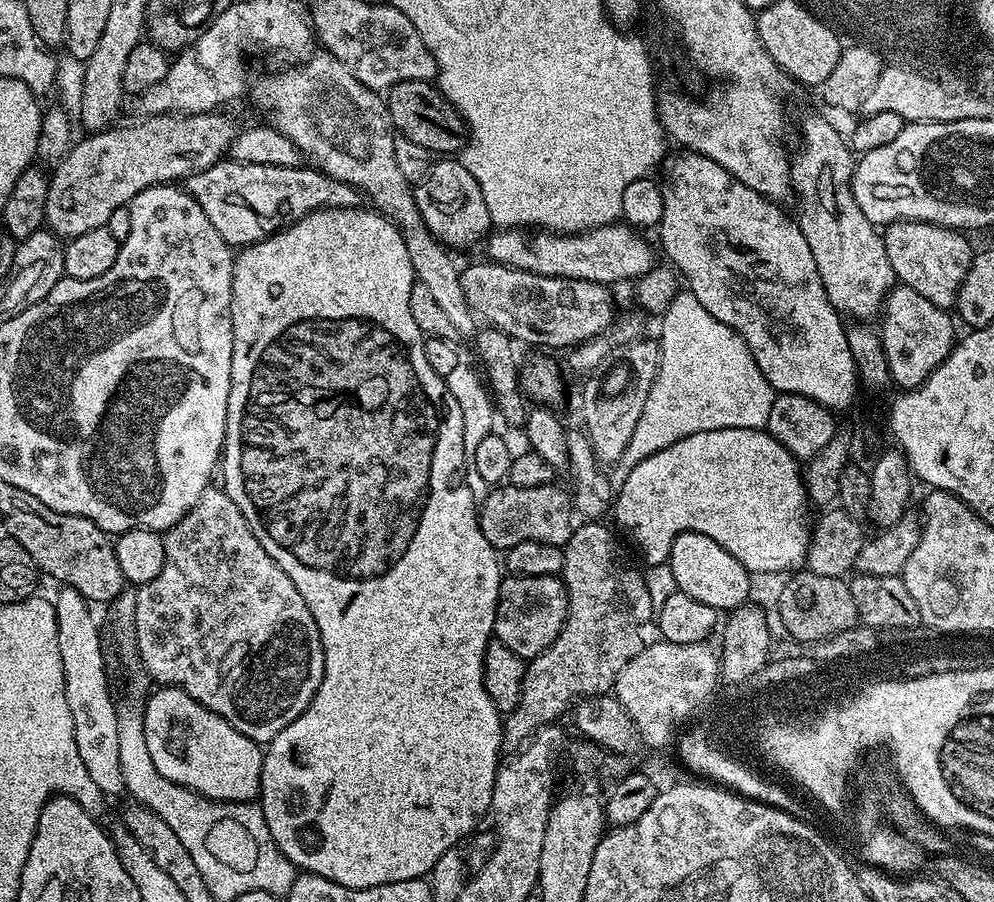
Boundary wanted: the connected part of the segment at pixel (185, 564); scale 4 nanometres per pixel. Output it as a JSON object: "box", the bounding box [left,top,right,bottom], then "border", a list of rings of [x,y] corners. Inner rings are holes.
{"box":[134,486,324,746],"border":[[[210,486],[198,498],[196,505],[176,523],[173,528],[169,528],[163,533],[164,549],[166,550],[166,562],[162,570],[158,573],[158,578],[154,582],[146,582],[135,589],[136,609],[134,610],[134,647],[139,663],[143,671],[157,685],[170,688],[183,688],[190,698],[202,702],[214,714],[226,718],[234,730],[238,730],[246,738],[256,741],[264,746],[268,741],[273,740],[294,718],[298,718],[310,706],[316,691],[320,689],[320,684],[324,680],[324,647],[320,641],[320,631],[314,622],[314,614],[310,614],[310,606],[302,594],[298,594],[298,586],[290,582],[286,570],[266,554],[262,542],[254,538],[242,510],[234,506],[234,502],[228,497],[223,487]]]}

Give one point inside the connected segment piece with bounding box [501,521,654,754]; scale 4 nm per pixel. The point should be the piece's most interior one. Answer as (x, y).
(609, 603)

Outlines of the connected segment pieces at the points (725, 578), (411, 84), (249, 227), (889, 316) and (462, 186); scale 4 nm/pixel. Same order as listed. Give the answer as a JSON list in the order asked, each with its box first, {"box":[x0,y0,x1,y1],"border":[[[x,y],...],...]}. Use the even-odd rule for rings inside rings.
[{"box":[667,532,753,610],"border":[[[683,532],[674,538],[672,555],[668,557],[667,564],[674,570],[674,582],[677,589],[690,598],[698,598],[698,602],[706,602],[706,606],[717,610],[731,610],[739,608],[745,603],[748,591],[752,588],[753,577],[730,554],[730,550],[722,550],[714,538],[706,538],[706,534],[697,532]]]},{"box":[386,80,469,154],"border":[[[426,80],[398,82],[393,88],[387,89],[386,103],[388,105],[388,118],[392,121],[393,129],[399,135],[410,138],[410,142],[418,142],[418,146],[425,148],[429,154],[459,153],[469,139],[468,128],[464,124],[459,110],[449,100],[444,99],[435,83]]]},{"box":[186,158,362,246],"border":[[[231,158],[189,176],[186,191],[202,206],[214,230],[218,230],[230,246],[247,246],[266,240],[319,208],[359,208],[362,204],[362,194],[357,188],[338,182],[317,168],[239,164]]]},{"box":[878,286,958,390],"border":[[[903,286],[893,287],[883,313],[884,325],[878,328],[881,344],[889,363],[891,383],[900,390],[920,387],[930,374],[952,352],[958,339],[958,331],[952,325],[953,317],[945,309],[926,302],[914,290]],[[888,312],[888,313],[887,313]],[[952,319],[952,320],[951,320]],[[898,386],[898,387],[897,387]]]},{"box":[414,159,493,249],"border":[[[437,159],[429,168],[426,178],[415,185],[414,195],[422,222],[426,222],[433,236],[449,249],[468,248],[480,239],[481,243],[493,227],[490,210],[486,210],[486,198],[482,198],[478,182],[474,182],[470,170],[466,170],[459,159]]]}]

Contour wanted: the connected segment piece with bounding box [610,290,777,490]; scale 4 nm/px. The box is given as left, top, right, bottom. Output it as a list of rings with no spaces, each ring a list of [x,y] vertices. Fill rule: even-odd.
[[[680,290],[662,315],[662,328],[658,335],[660,365],[651,386],[651,396],[642,410],[642,418],[638,418],[638,426],[634,426],[634,434],[622,458],[611,469],[613,489],[619,490],[624,485],[624,479],[634,466],[638,466],[638,462],[650,458],[650,454],[658,454],[658,450],[690,434],[723,428],[764,428],[767,425],[770,406],[777,393],[770,382],[766,382],[762,370],[758,370],[758,362],[754,362],[754,354],[750,354],[744,337],[730,326],[718,322],[718,318],[706,320],[708,328],[702,338],[704,364],[700,366],[700,312],[704,311],[706,308],[692,292]],[[676,368],[692,368],[692,372],[684,372],[684,376],[692,378],[680,386],[664,384],[660,388],[660,380],[668,380],[668,376],[680,376]],[[696,368],[700,368],[700,382],[694,378]]]

